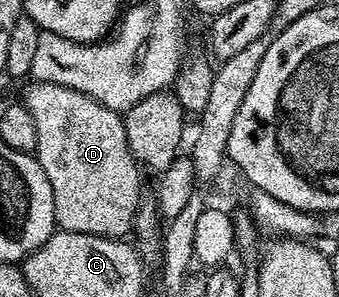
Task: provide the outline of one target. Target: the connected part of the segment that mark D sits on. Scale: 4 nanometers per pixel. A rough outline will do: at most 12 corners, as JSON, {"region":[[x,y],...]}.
{"region":[[36,80],[23,105],[58,227],[124,239],[143,201],[124,117]]}

